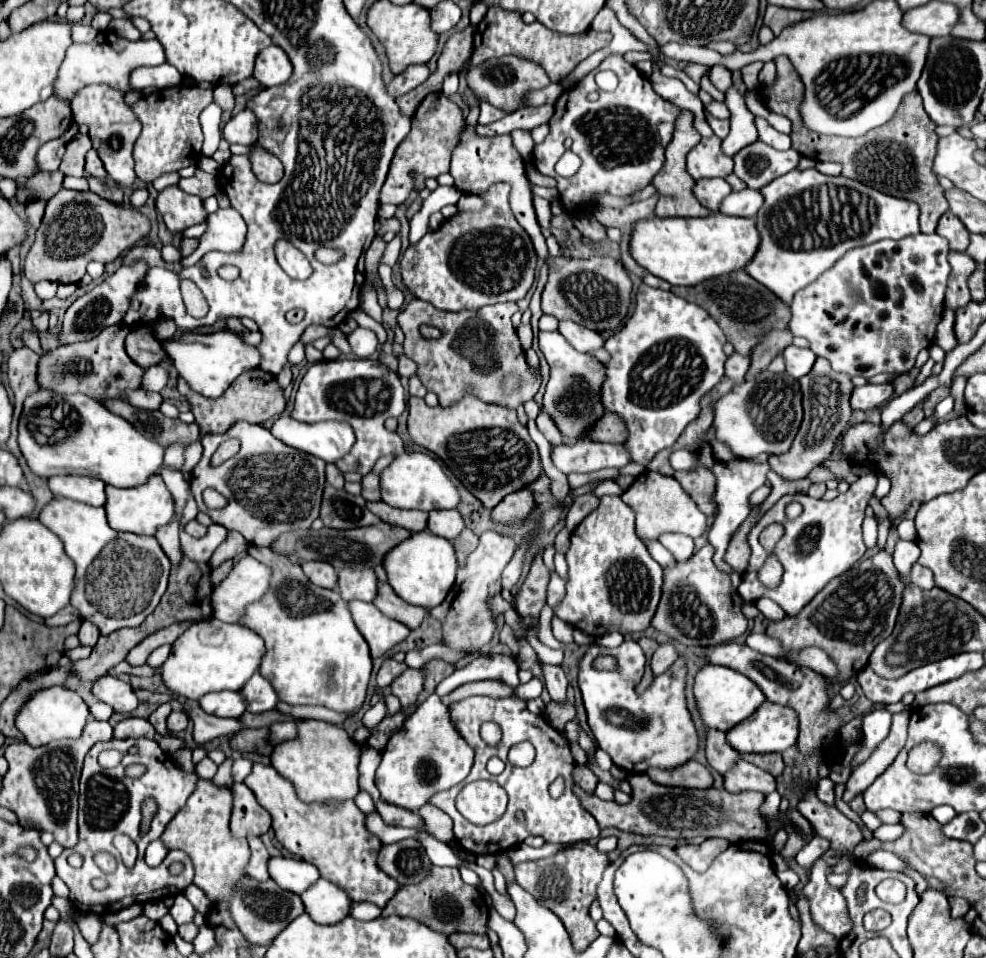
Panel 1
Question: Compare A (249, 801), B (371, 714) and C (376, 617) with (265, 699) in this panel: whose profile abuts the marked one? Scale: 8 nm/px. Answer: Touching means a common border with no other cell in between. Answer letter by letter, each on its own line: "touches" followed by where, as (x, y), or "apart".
A: apart
B: apart
C: apart

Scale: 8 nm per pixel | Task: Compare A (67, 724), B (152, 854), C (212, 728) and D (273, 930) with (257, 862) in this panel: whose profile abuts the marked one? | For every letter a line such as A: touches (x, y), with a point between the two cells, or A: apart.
A: apart
B: apart
C: apart
D: touches (247, 864)

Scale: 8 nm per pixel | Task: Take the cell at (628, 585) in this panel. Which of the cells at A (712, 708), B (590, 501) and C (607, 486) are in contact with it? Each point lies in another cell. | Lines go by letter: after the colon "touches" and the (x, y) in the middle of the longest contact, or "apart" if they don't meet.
A: apart
B: touches (587, 515)
C: touches (610, 494)

